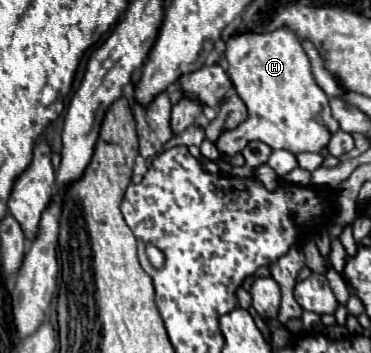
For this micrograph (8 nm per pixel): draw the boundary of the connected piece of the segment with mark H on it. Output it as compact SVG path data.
M288 27L270 33L246 31L242 35L230 35L224 57L234 89L248 107L248 119L226 135L220 135L216 147L222 157L240 153L250 141L262 141L272 149L286 149L290 153L318 153L340 129L332 117L328 95L314 81L310 59L298 35Z

